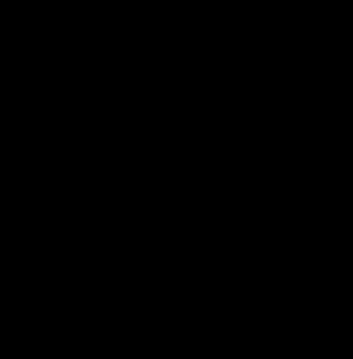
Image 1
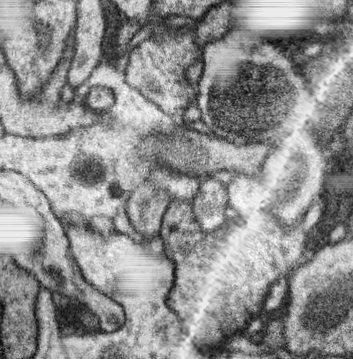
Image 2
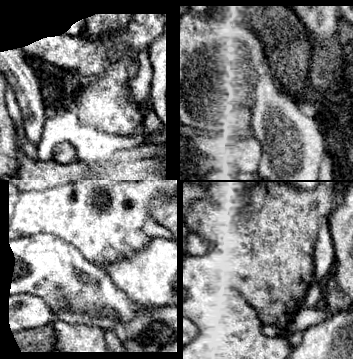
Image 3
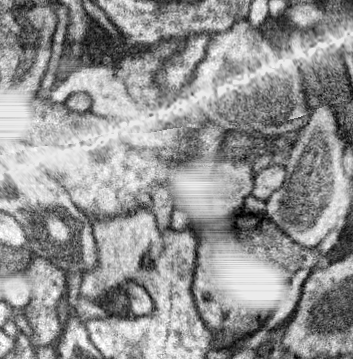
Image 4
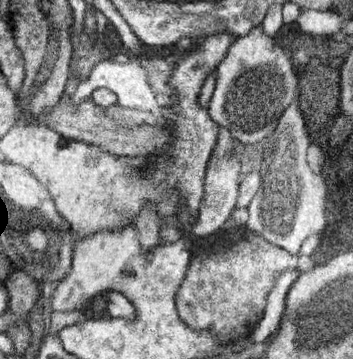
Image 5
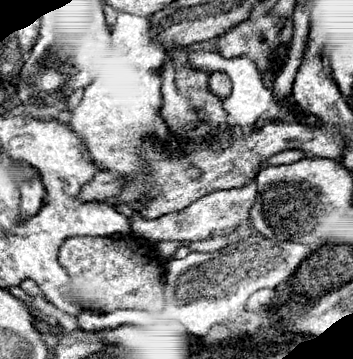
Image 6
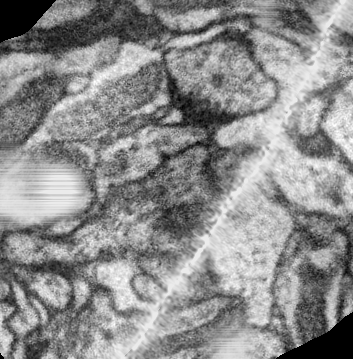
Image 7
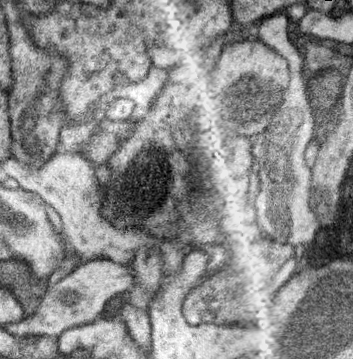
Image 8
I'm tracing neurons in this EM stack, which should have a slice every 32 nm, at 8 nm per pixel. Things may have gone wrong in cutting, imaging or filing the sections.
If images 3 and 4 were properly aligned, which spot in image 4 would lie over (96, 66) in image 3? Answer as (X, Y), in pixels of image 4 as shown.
(146, 33)

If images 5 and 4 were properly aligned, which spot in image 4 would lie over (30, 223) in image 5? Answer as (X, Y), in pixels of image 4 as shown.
(49, 216)

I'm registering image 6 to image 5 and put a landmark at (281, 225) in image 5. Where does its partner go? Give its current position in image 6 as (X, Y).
(185, 292)

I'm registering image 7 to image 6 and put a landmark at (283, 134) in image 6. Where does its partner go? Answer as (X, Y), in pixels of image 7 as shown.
(74, 247)

